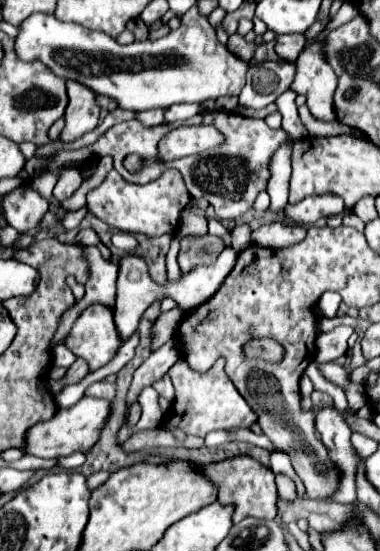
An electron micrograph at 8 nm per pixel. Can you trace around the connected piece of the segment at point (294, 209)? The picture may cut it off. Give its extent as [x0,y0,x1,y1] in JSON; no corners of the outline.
[284,194,344,226]

